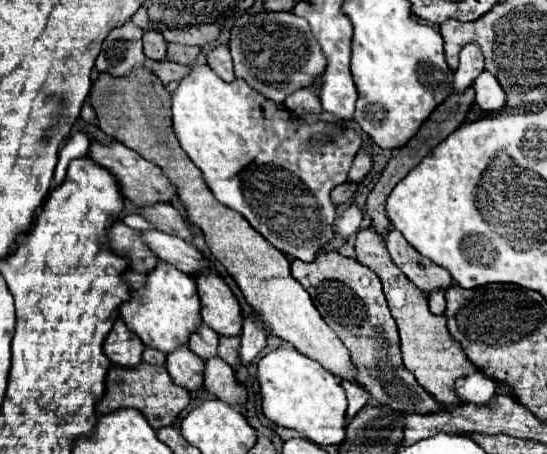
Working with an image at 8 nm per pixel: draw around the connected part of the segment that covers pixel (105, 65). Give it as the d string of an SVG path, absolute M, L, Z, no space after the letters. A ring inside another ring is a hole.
M130 20L106 36L102 52L96 60L96 70L114 78L124 78L144 64L146 56L142 52L142 28L134 26Z

